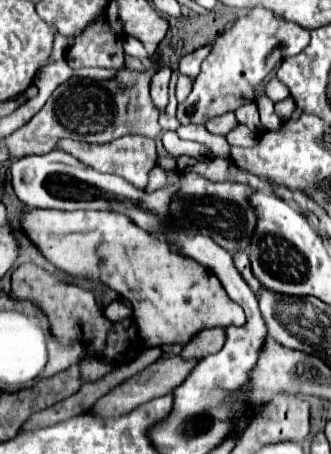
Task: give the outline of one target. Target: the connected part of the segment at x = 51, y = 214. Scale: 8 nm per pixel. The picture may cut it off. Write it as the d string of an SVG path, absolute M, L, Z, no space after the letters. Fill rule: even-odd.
M29 210L23 214L23 228L57 268L79 280L105 282L127 298L135 308L145 346L187 344L203 328L245 324L245 312L225 294L215 274L207 274L207 268L193 258L171 252L165 242L151 238L127 214L113 210ZM99 258L103 264L97 264Z

